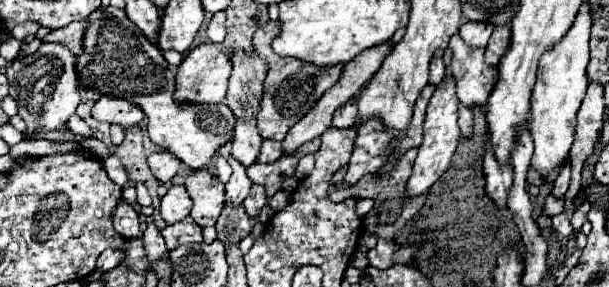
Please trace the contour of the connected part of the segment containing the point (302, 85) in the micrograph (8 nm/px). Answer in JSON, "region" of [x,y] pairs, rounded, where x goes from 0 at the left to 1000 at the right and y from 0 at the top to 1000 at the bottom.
{"region":[[[443,70],[433,91],[427,91],[414,125],[420,188],[427,195],[427,209],[440,223],[440,265],[433,279],[433,334],[430,334],[427,383],[424,383],[424,460],[430,481],[447,481],[447,488],[463,488],[470,460],[476,453],[476,439],[483,439],[499,397],[506,397],[509,376],[529,341],[529,328],[555,286],[565,244],[565,223],[525,237],[509,216],[493,216],[489,202],[456,195],[443,167],[443,153],[460,118],[460,105],[463,105],[463,84],[456,70],[453,77]]]}

